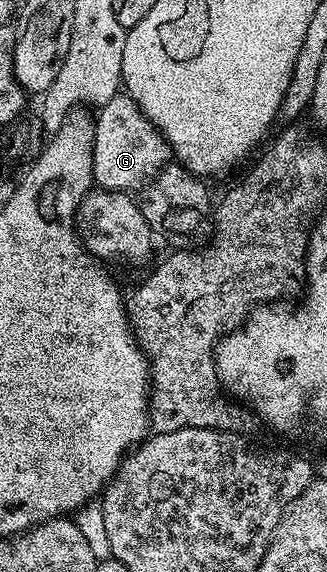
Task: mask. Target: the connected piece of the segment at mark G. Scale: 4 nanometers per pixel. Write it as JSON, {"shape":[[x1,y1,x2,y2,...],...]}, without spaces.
{"shape":[[126,93,114,95,98,108,99,115,94,116,95,132,93,133,93,183,104,191,134,192,142,188,152,177,158,175,162,167,168,166,172,158,171,144,141,113,141,109]]}

